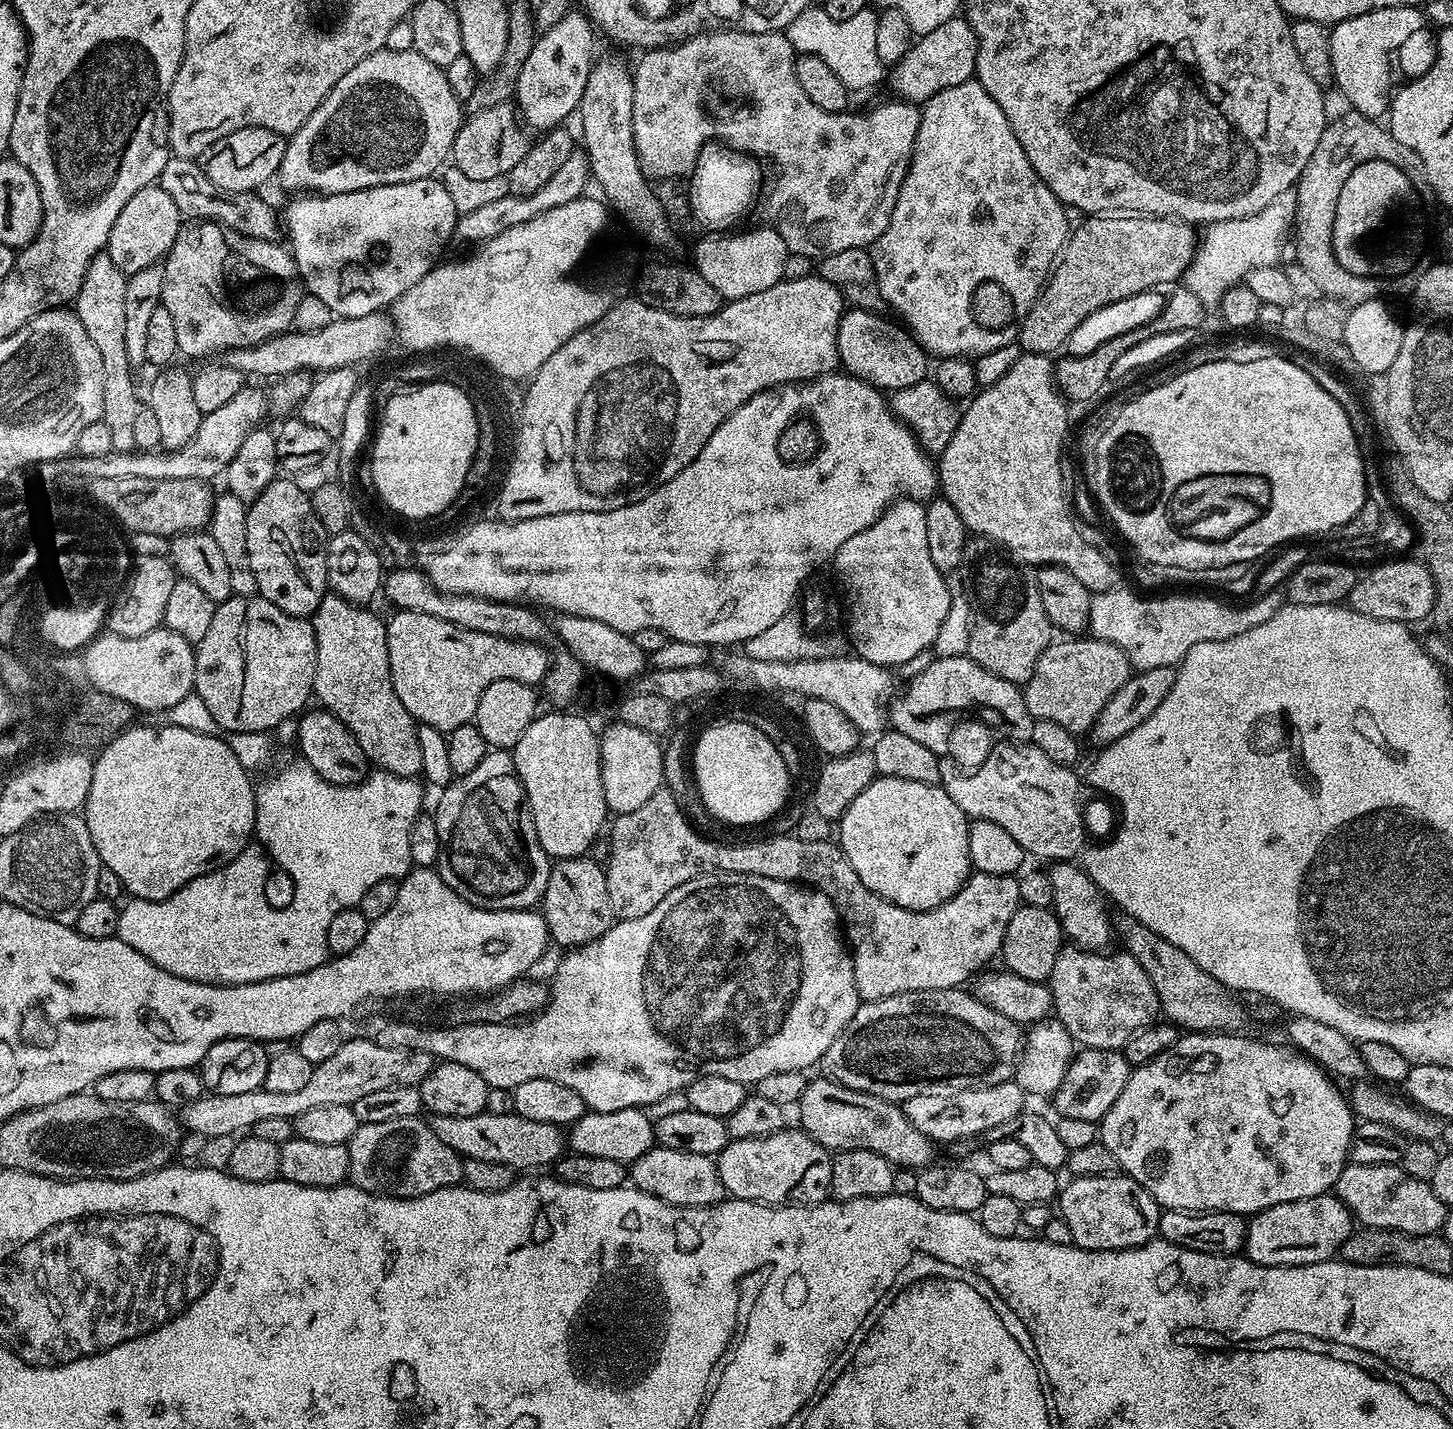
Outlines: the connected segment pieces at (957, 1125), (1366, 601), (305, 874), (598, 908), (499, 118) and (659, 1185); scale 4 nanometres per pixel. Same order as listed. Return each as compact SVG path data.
M1015 1079L1002 1082L998 1086L971 1088L950 1094L918 1094L918 1098L903 1101L906 1118L914 1122L914 1127L922 1130L926 1138L939 1140L968 1140L971 1136L983 1137L994 1126L1010 1122L1019 1112L1025 1111L1026 1094L1016 1085Z
M1388 558L1385 564L1372 568L1357 579L1354 590L1350 590L1346 604L1358 614L1366 614L1370 618L1402 622L1409 626L1415 620L1427 621L1432 615L1432 607L1436 601L1436 587L1430 570L1419 559Z
M296 758L296 761L284 764L266 775L261 783L260 781L257 783L255 789L256 808L284 808L284 816L294 816L294 824L302 826L302 892L297 892L298 904L292 902L290 906L284 908L272 908L268 905L266 902L266 878L270 871L270 860L260 844L252 842L244 851L238 853L229 864L194 878L186 886L182 886L177 892L166 897L165 900L129 899L127 901L129 904L120 908L116 936L122 942L126 942L126 946L134 946L134 950L138 950L138 954L150 958L150 962L154 962L154 966L158 966L183 980L196 980L199 984L253 984L259 980L273 980L303 972L315 972L321 964L329 959L330 953L326 946L327 931L335 914L344 909L357 907L363 894L366 894L367 890L370 890L375 883L384 880L398 880L411 871L413 863L410 854L410 830L413 829L413 822L421 815L423 809L420 808L424 804L423 787L425 788L425 785L415 777L392 775L389 772L379 770L371 771L368 776L356 784L330 783L318 775L307 761Z
M591 855L575 856L553 863L550 878L546 882L542 915L551 943L560 950L581 948L606 934L614 923L610 906L610 890L606 890L605 865L591 860Z
M495 104L473 111L471 115L469 120L467 117L461 123L454 138L450 153L451 163L456 163L457 170L468 180L496 180L499 176L500 179L507 177L508 172L514 170L514 165L525 156L530 147L527 136L529 133L522 127L513 105Z
M659 1146L652 1147L646 1154L642 1154L642 1158L638 1158L630 1165L630 1184L631 1187L640 1192L650 1194L662 1202L673 1204L679 1208L705 1208L725 1199L726 1196L722 1186L722 1178L718 1178L716 1161L713 1157L690 1154L686 1150L670 1150Z

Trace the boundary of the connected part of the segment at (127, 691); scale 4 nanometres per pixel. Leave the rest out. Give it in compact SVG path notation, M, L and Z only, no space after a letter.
M163 626L150 630L150 634L142 634L142 638L122 638L111 634L100 634L83 649L84 672L89 684L106 694L114 694L114 698L122 698L122 702L130 702L133 710L140 708L144 712L163 713L165 708L174 706L174 702L182 702L182 698L193 695L196 686L196 653L194 646L182 634L174 634Z

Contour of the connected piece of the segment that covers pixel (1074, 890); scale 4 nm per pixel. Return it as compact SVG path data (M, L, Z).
M1076 862L1067 866L1052 866L1047 869L1050 886L1054 886L1054 902L1052 911L1060 920L1060 930L1068 936L1073 945L1083 948L1085 952L1099 952L1107 949L1112 938L1114 940L1114 916L1108 913L1109 901L1105 893L1092 883L1092 879L1082 871L1081 865Z

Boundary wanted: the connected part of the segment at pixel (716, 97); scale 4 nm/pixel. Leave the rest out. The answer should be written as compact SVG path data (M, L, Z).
M717 30L714 32L706 32L699 36L692 36L688 40L681 40L680 43L663 48L654 48L643 53L644 56L636 64L636 70L631 73L633 82L633 134L634 146L637 148L638 162L645 175L653 181L657 180L672 180L675 176L687 177L695 170L695 160L699 156L699 151L702 150L705 143L708 141L721 141L731 148L736 148L740 152L761 154L772 156L774 163L780 167L780 177L776 180L776 185L772 188L772 193L768 196L768 201L764 204L764 212L768 215L767 223L775 232L782 238L782 242L786 242L789 253L806 255L811 258L823 258L830 254L838 254L838 250L854 250L855 248L868 248L880 235L886 230L886 226L890 222L890 214L894 210L894 202L898 202L898 190L902 186L902 182L906 178L906 170L910 166L910 158L914 150L914 138L918 134L918 122L920 121L920 108L911 102L895 102L896 104L880 104L877 108L872 108L869 112L852 112L853 110L845 110L842 112L827 112L818 106L814 106L814 102L810 102L810 98L806 98L806 90L802 90L802 85L798 83L798 74L796 73L796 57L798 53L792 49L792 43L788 41L787 35L783 31L778 32L730 32L727 30Z

